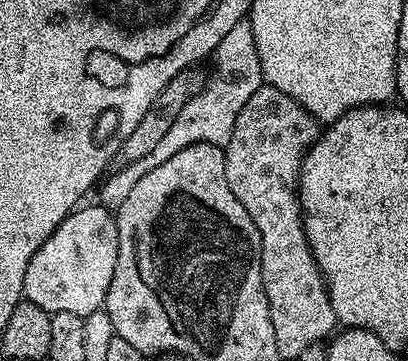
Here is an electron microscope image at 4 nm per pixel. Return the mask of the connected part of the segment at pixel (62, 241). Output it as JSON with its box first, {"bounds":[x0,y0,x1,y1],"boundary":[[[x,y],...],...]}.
{"bounds":[23,205,119,317],"boundary":[[[102,205],[95,207],[80,206],[72,210],[57,225],[57,229],[33,253],[33,261],[29,261],[29,269],[25,269],[25,285],[23,299],[52,313],[77,313],[86,317],[89,313],[100,310],[107,302],[107,290],[113,281],[113,269],[117,269],[117,249],[119,234],[115,224],[115,215]]]}

